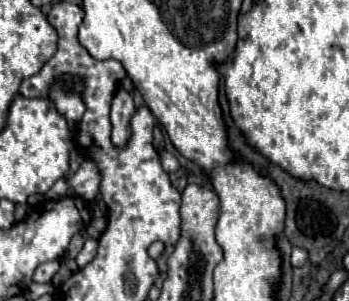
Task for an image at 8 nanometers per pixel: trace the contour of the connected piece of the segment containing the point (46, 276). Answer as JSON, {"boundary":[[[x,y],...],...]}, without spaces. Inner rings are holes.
{"boundary":[[[58,261],[42,263],[42,265],[36,269],[36,273],[34,273],[34,281],[36,281],[36,283],[50,283],[56,271],[58,271]]]}

